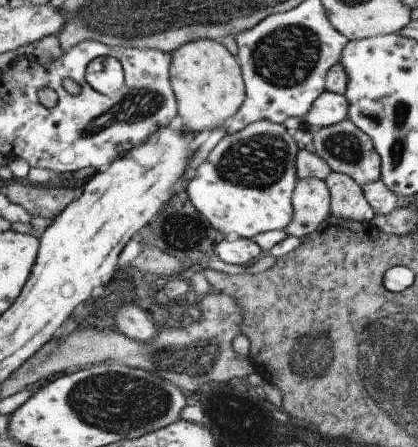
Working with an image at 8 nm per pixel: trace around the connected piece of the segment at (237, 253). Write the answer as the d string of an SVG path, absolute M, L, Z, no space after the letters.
M225 238L215 248L215 257L232 265L250 266L264 253L253 239Z

